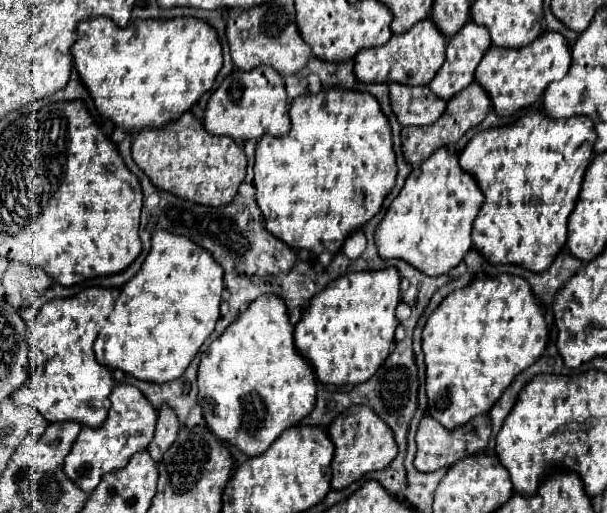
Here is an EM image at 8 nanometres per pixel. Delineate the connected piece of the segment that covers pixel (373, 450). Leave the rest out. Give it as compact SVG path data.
M350 407L344 415L338 415L334 423L330 423L330 439L336 445L334 459L332 459L332 489L346 489L352 481L360 479L362 475L370 471L378 471L388 467L388 463L396 457L396 441L394 433L386 425L386 421L380 419L380 415L374 415L370 407Z

